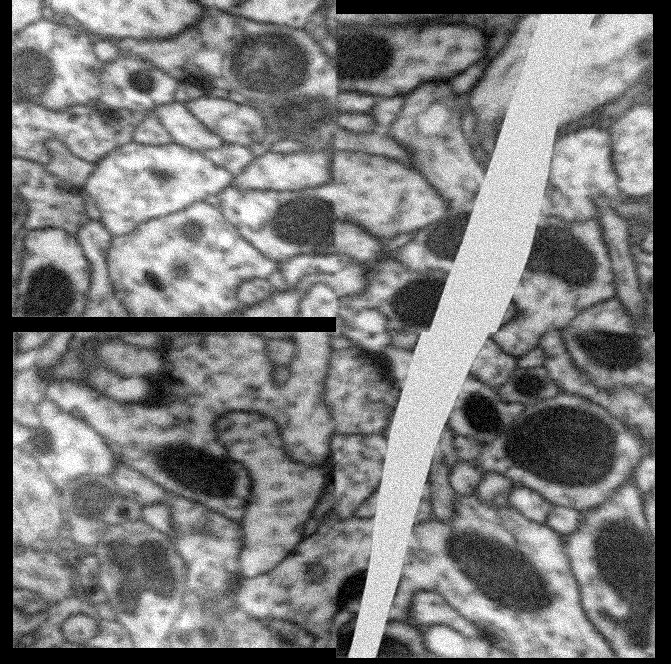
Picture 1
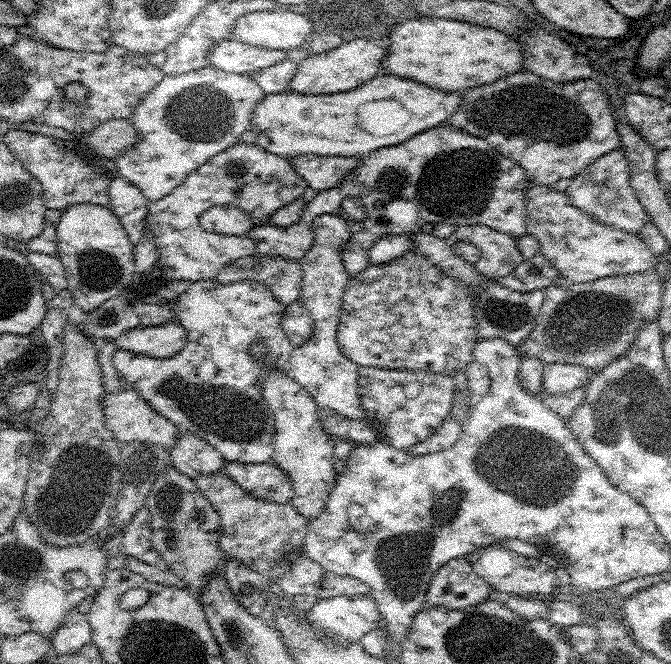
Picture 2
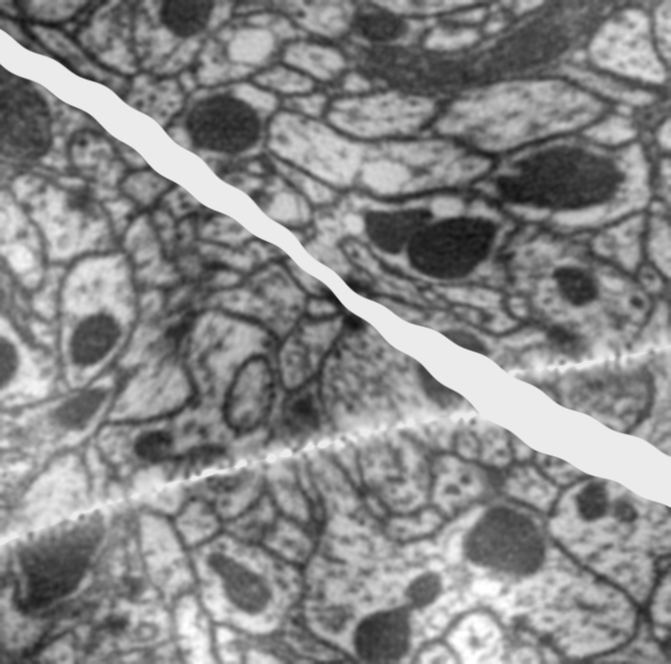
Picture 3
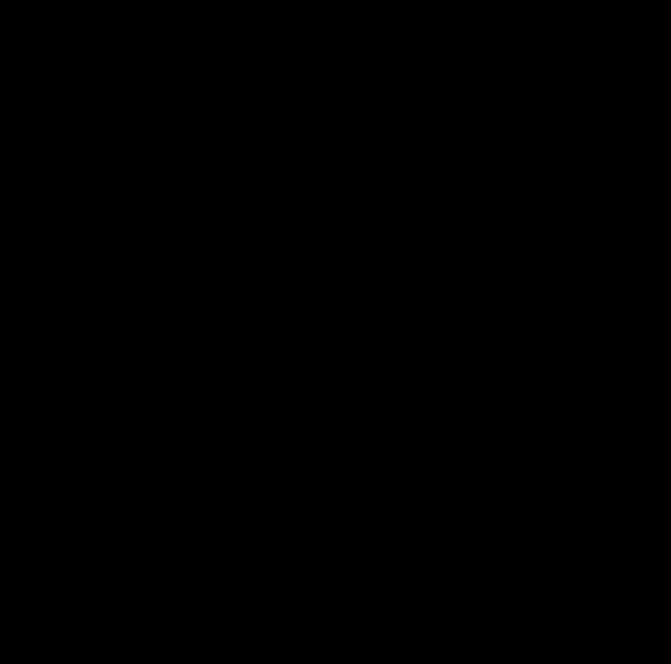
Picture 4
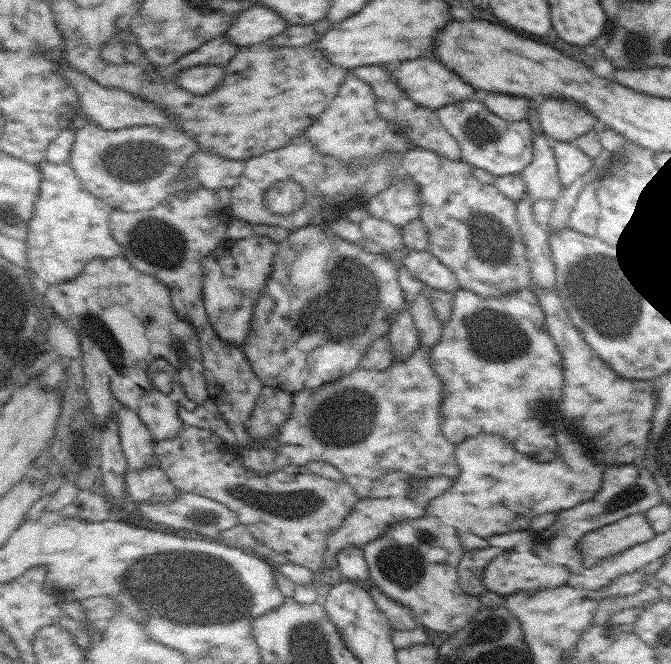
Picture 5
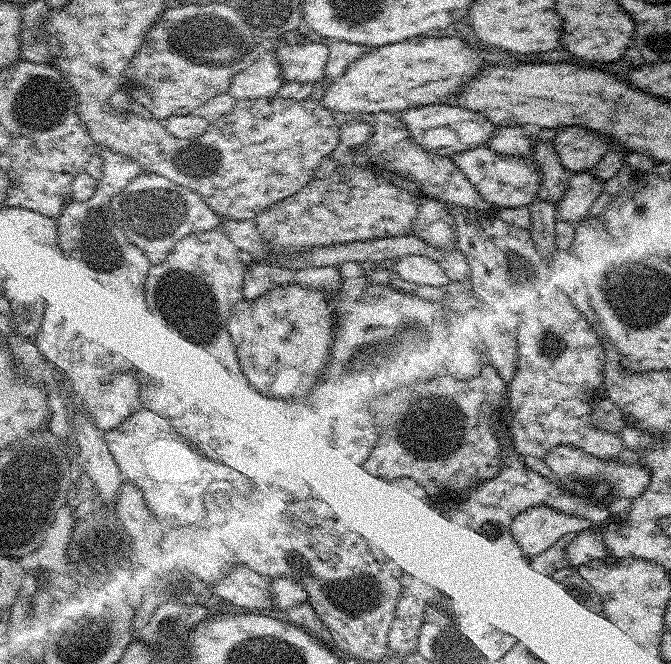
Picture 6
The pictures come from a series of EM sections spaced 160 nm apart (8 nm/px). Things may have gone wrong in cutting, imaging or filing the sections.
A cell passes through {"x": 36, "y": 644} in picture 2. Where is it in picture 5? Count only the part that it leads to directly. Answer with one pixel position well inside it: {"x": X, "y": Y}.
{"x": 208, "y": 587}

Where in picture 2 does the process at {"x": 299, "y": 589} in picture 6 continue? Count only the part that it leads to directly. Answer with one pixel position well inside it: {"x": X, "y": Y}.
{"x": 267, "y": 537}

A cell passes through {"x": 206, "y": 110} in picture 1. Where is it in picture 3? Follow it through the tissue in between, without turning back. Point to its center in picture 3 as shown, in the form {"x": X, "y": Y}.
{"x": 321, "y": 63}

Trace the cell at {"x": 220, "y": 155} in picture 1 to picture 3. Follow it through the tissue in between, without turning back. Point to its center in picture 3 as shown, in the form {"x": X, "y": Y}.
{"x": 313, "y": 106}

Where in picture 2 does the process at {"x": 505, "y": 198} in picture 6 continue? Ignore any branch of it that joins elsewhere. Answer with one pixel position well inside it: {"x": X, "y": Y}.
{"x": 554, "y": 130}

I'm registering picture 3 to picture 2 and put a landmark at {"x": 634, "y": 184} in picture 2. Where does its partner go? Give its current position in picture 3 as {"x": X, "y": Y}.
{"x": 651, "y": 245}

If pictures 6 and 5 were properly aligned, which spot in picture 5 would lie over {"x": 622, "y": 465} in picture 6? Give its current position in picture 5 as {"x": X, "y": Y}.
{"x": 557, "y": 476}

